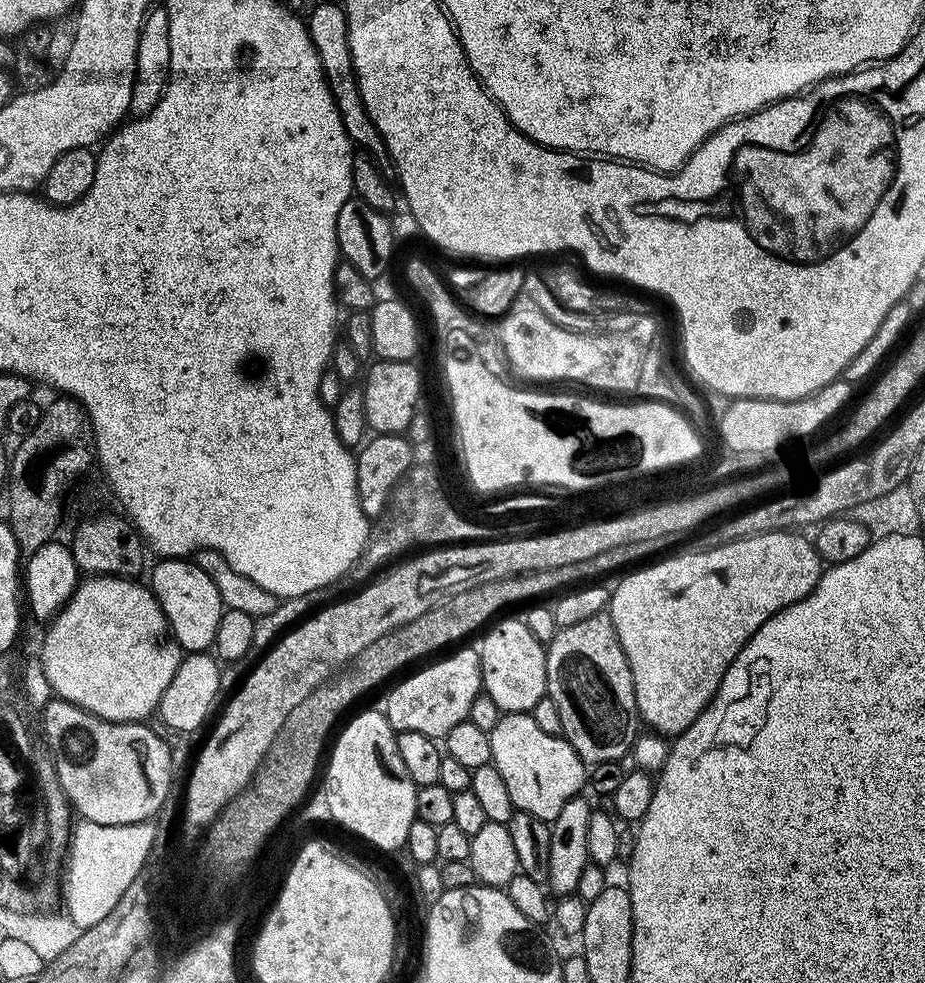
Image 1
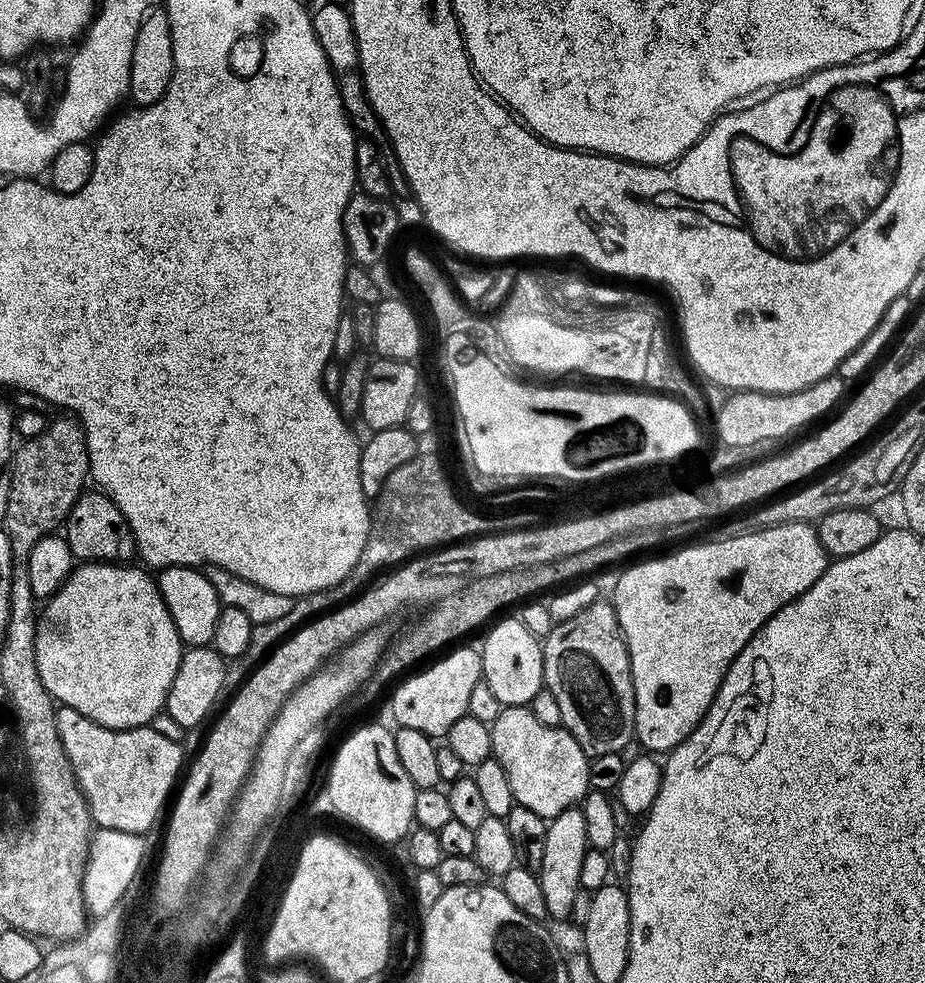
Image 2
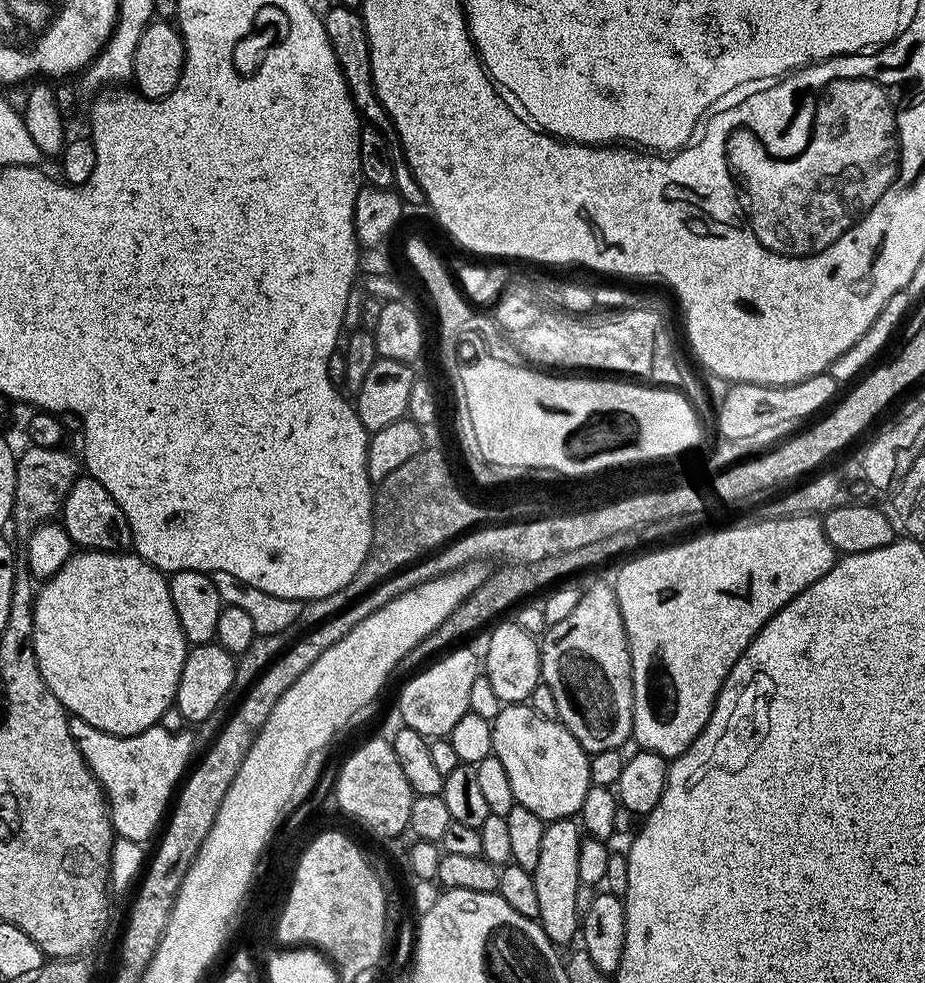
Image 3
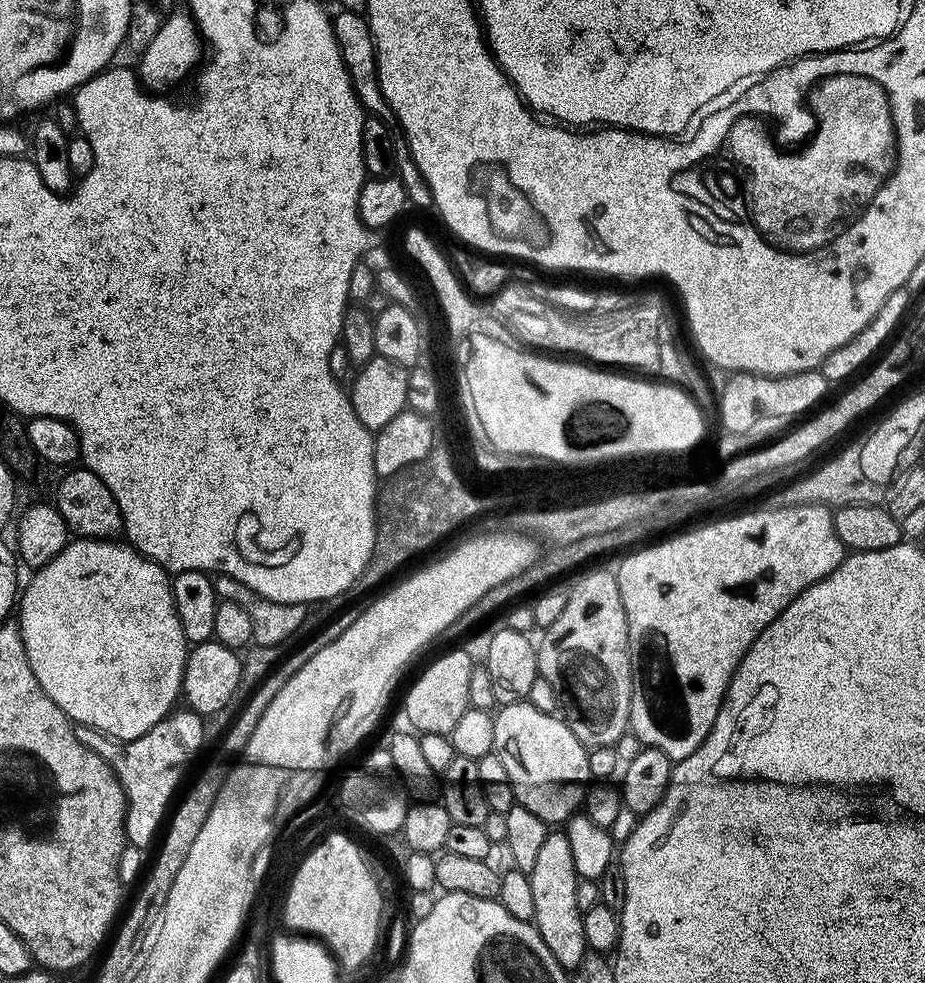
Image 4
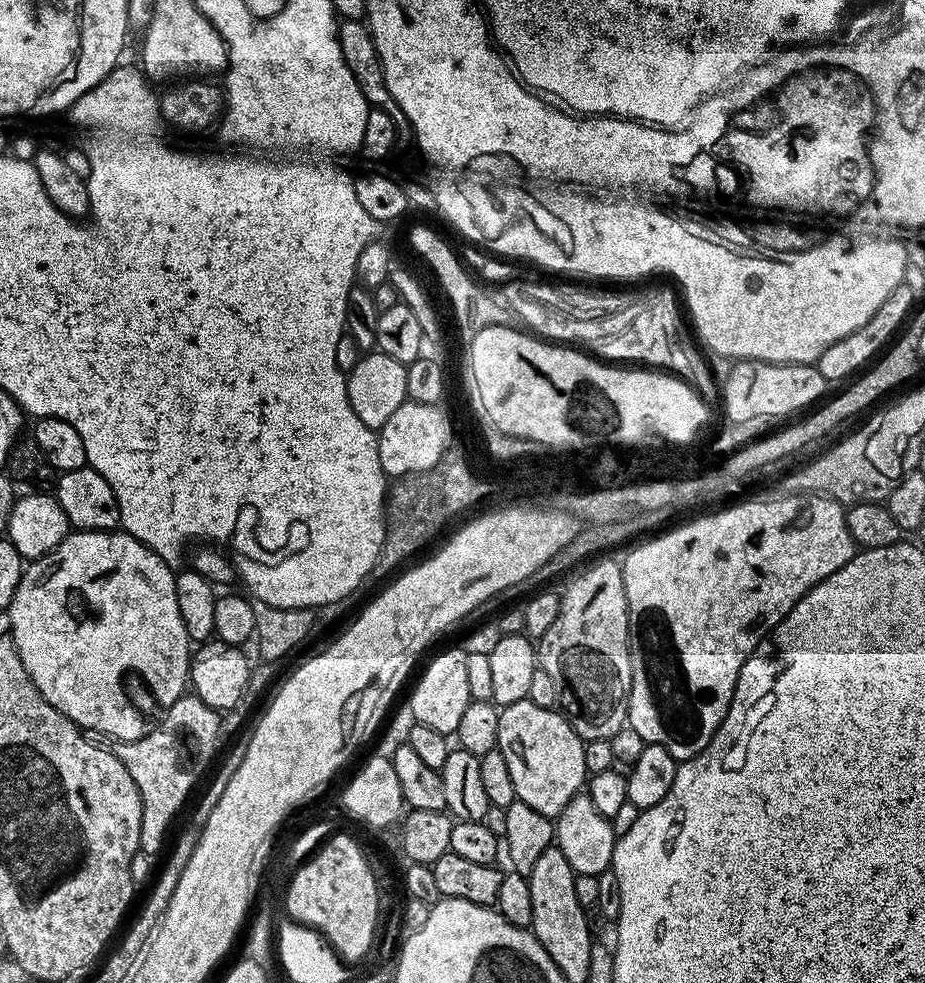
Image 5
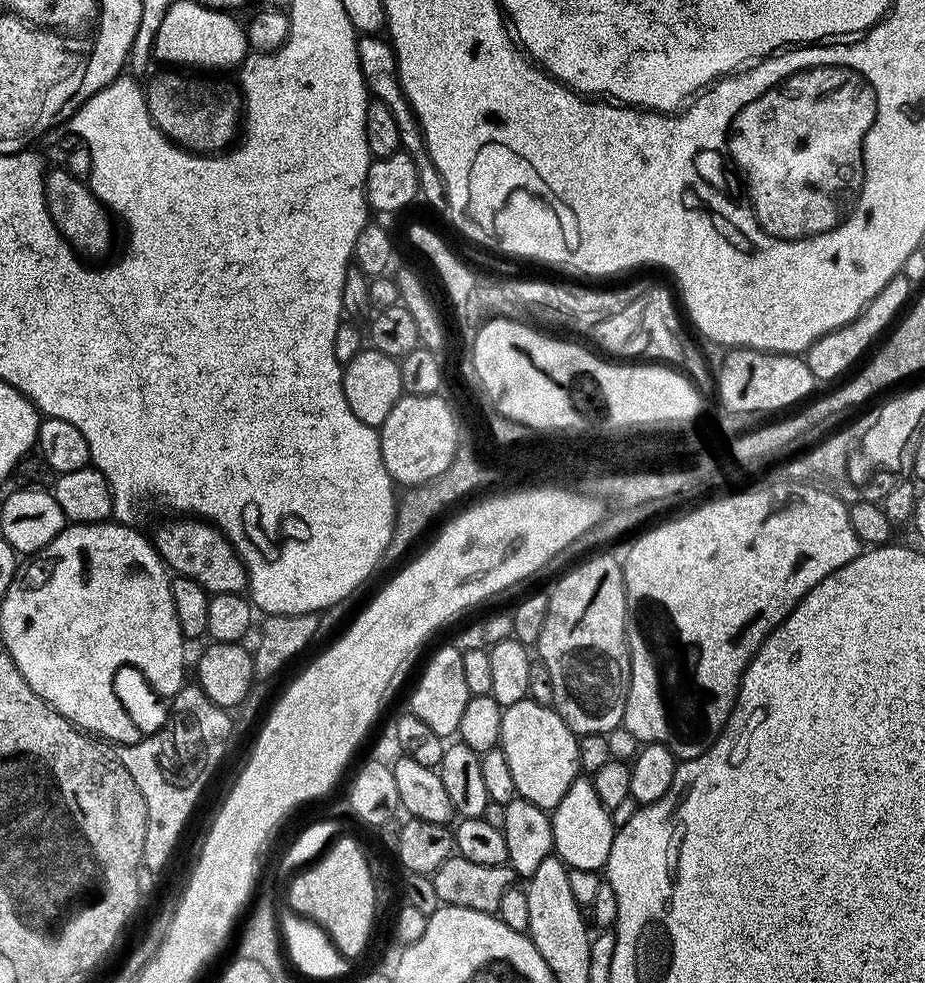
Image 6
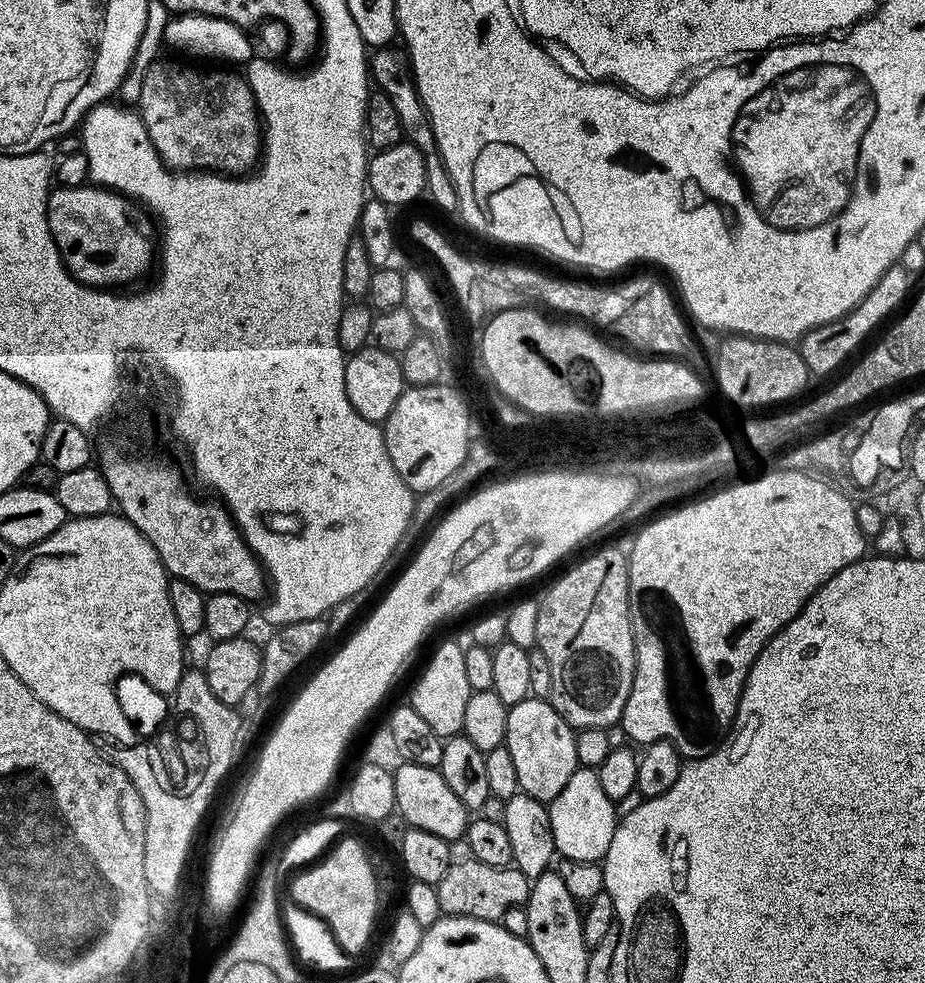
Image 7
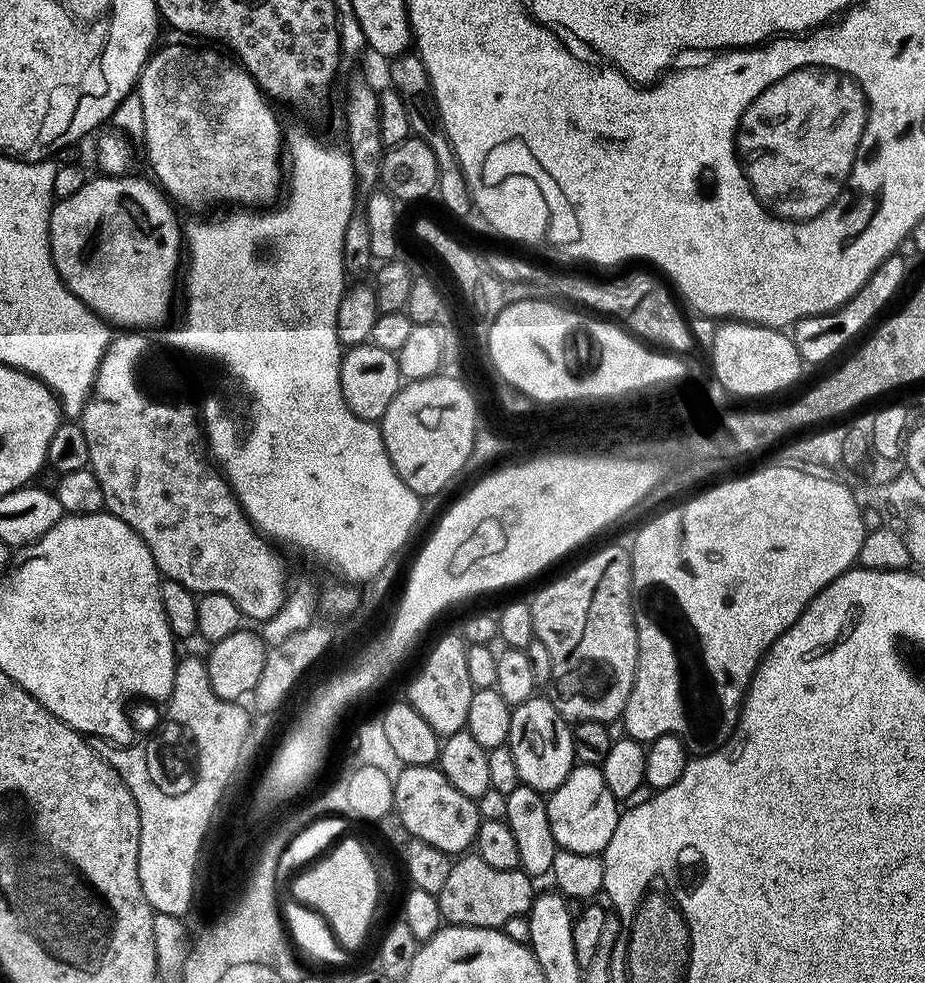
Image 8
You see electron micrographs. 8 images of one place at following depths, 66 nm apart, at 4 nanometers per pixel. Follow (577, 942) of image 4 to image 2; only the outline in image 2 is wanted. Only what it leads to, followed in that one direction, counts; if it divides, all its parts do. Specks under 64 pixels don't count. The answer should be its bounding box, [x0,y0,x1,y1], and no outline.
[538,807,589,921]

